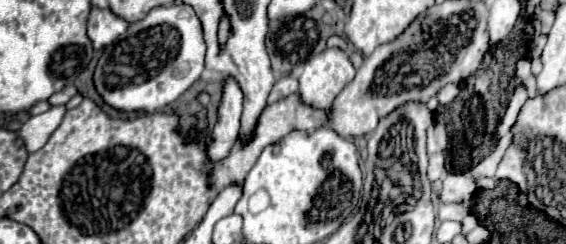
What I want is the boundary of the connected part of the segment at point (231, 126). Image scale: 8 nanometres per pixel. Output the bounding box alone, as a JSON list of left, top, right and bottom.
[208,77,242,161]

